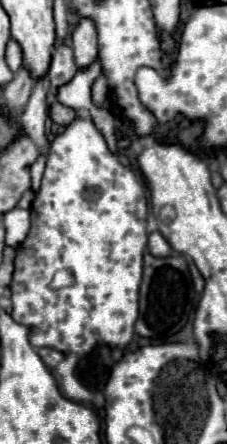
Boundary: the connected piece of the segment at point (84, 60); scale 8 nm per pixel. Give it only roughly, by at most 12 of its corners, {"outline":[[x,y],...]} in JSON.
{"outline":[[87,18],[73,30],[77,68],[97,60],[97,30]]}

